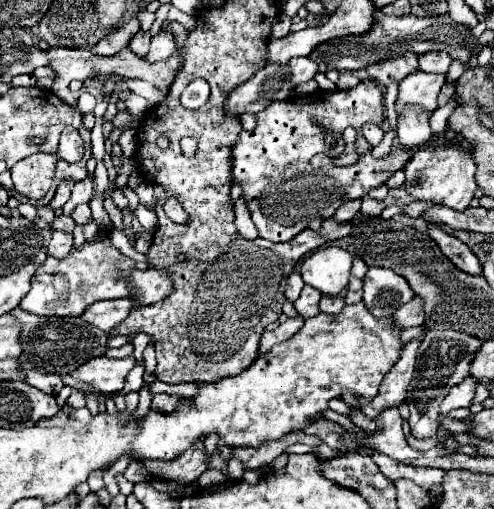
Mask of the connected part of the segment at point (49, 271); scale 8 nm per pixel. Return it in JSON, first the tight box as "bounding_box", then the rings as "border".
{"bounding_box":[19,235,135,317],"border":[[[97,235],[95,241],[85,243],[81,249],[71,249],[67,259],[51,259],[35,271],[31,277],[31,289],[29,293],[21,299],[19,307],[23,311],[35,313],[35,315],[57,315],[57,317],[67,317],[67,315],[81,315],[87,305],[101,301],[101,299],[119,299],[129,295],[129,287],[123,285],[121,279],[115,277],[115,269],[121,271],[131,271],[135,267],[135,261],[119,253],[109,235]]]}

